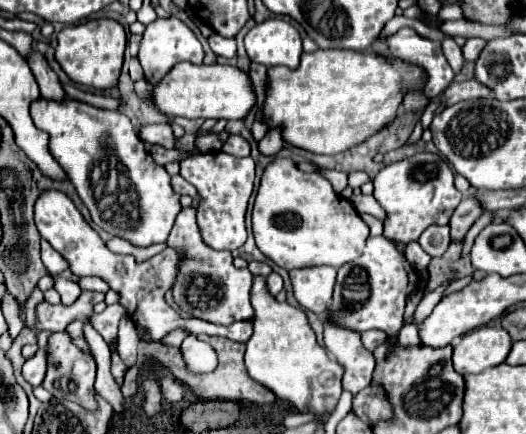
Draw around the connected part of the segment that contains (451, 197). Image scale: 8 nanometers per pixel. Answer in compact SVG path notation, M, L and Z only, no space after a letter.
M421 152L381 168L373 178L373 196L387 214L383 220L383 236L403 244L419 240L421 232L431 224L445 226L461 202L461 194L453 186L451 166L441 156L429 152Z

